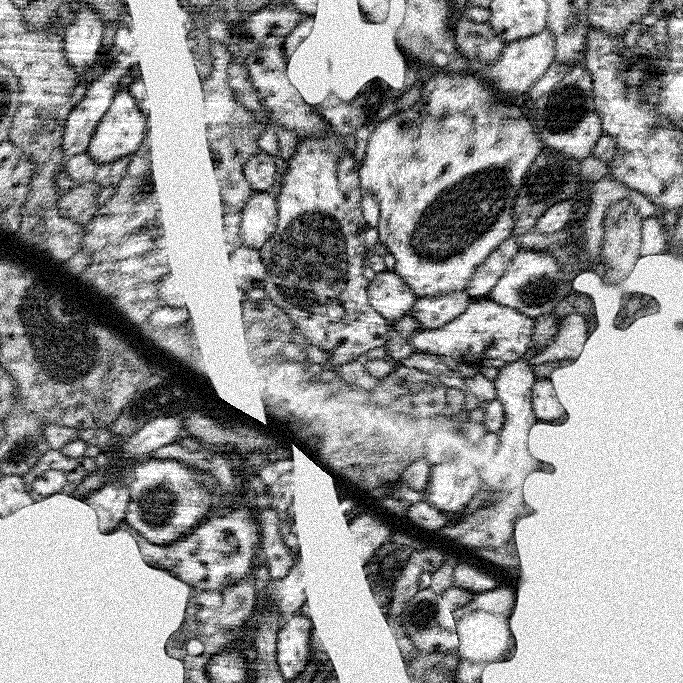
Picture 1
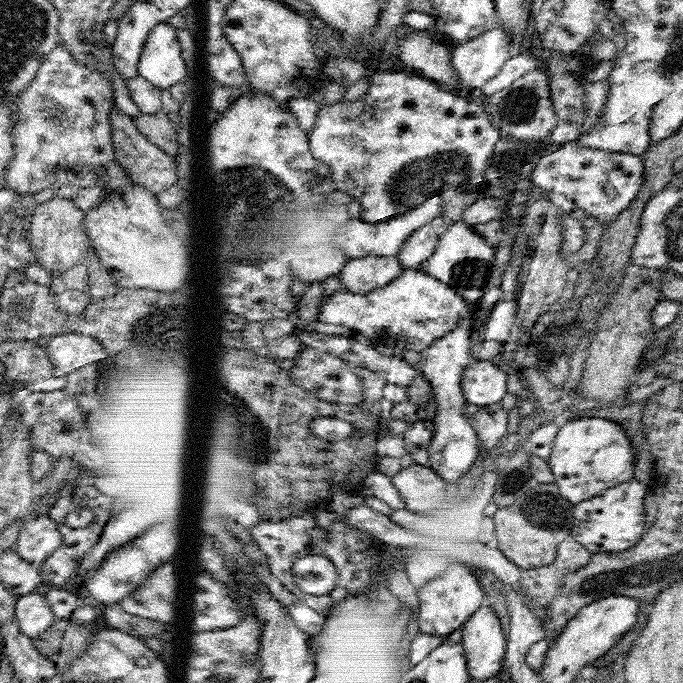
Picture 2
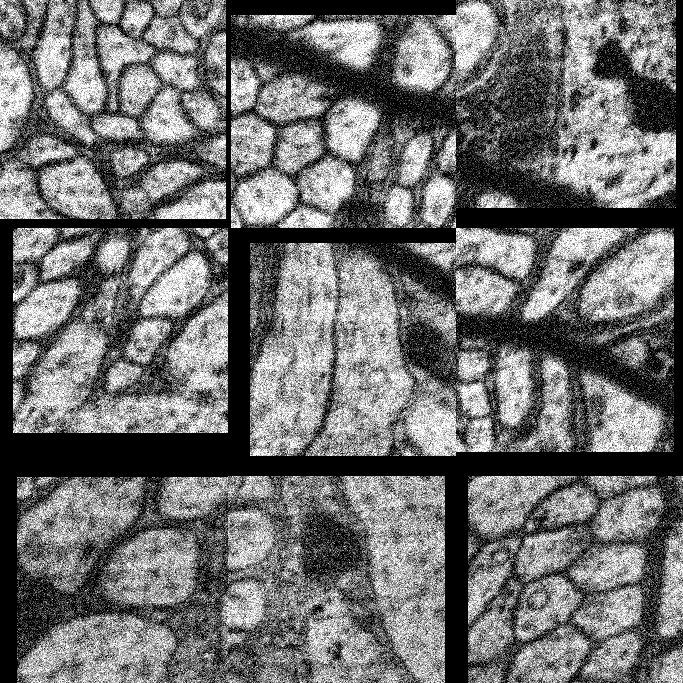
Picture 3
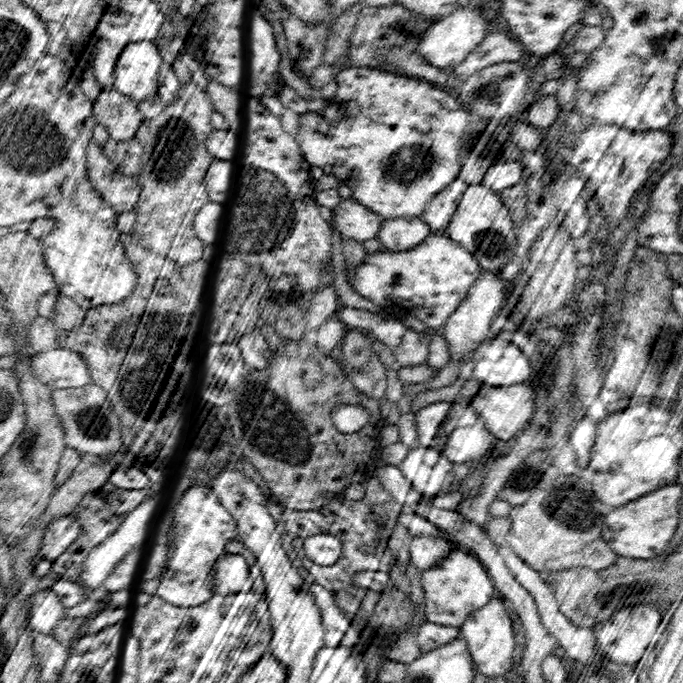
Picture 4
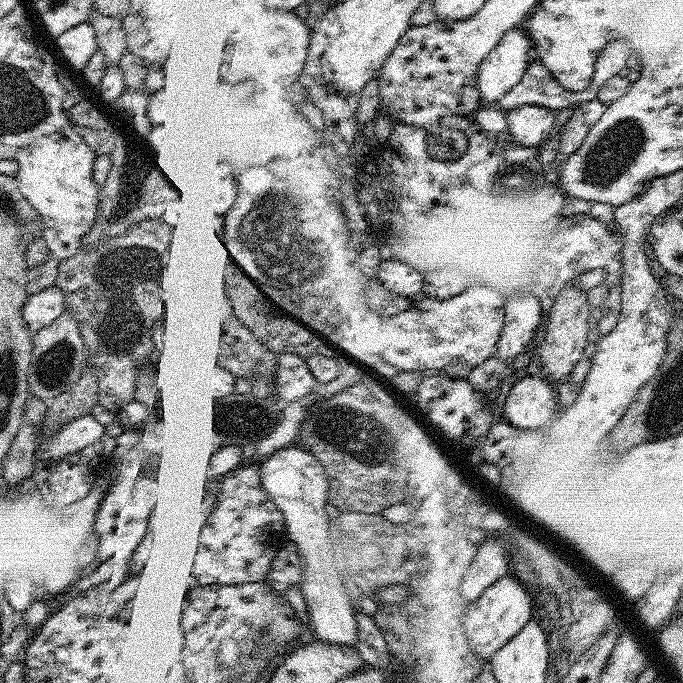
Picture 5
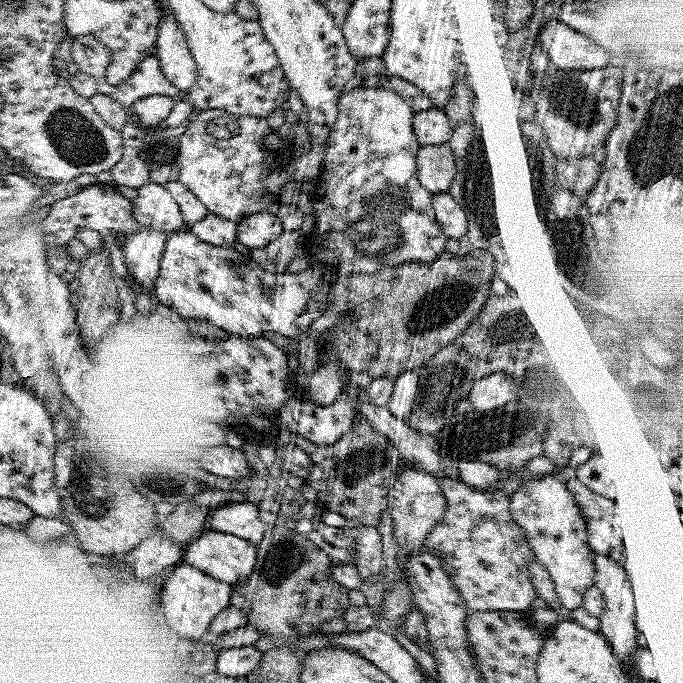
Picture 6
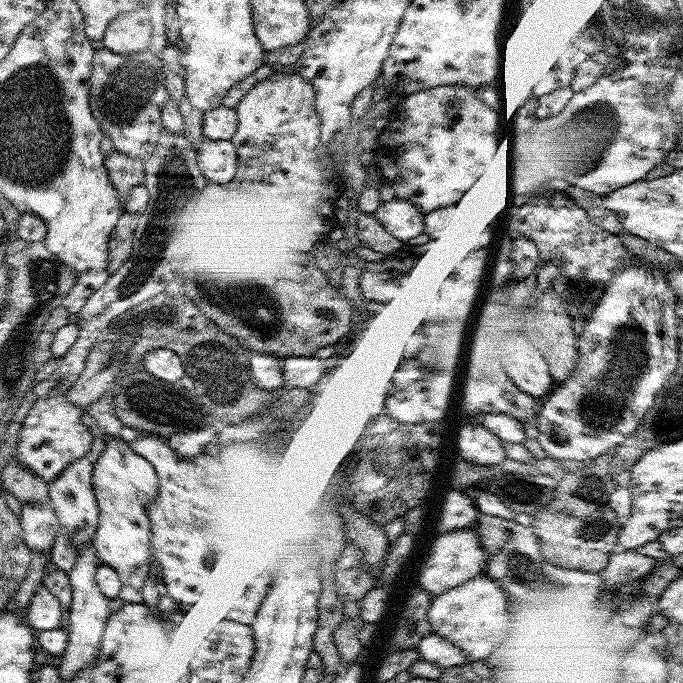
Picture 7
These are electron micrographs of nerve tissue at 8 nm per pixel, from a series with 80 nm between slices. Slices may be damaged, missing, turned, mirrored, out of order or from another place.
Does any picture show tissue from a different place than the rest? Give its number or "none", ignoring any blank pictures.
3

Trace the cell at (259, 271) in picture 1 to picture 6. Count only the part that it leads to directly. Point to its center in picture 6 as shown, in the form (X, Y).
(453, 220)

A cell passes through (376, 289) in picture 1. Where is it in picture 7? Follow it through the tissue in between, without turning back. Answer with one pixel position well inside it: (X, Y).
(401, 220)

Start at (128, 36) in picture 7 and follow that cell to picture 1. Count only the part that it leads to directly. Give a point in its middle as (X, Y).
(119, 130)

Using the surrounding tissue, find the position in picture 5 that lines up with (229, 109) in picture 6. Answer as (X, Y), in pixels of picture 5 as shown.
(444, 120)

